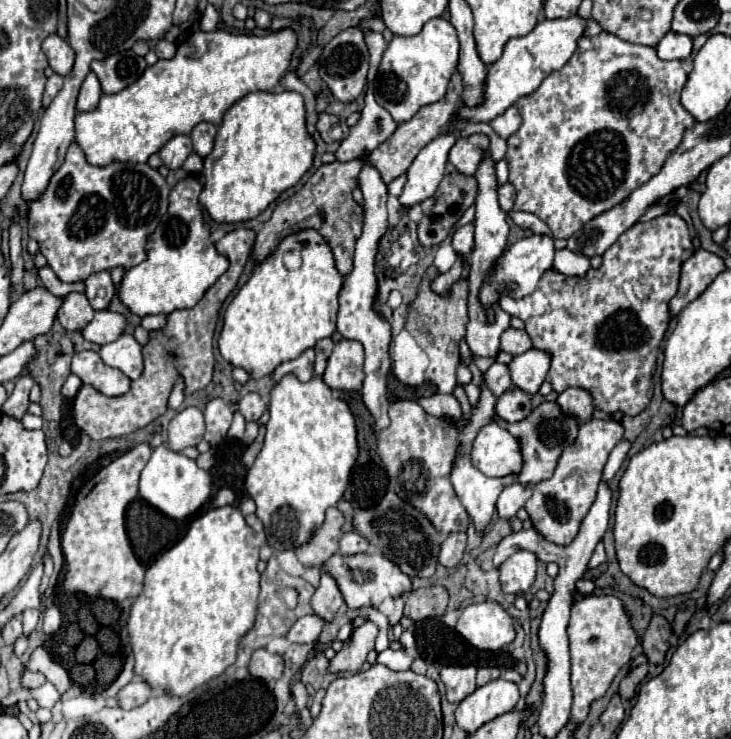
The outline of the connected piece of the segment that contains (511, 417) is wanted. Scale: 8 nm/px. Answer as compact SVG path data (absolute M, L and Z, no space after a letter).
M518 387L504 391L496 401L496 415L508 423L518 423L526 419L530 411L532 411L530 395L526 391L520 391Z

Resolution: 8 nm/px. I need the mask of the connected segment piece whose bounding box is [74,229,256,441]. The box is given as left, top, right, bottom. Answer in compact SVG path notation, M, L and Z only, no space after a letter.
M234 229L216 243L218 253L230 259L228 271L206 291L206 295L194 307L178 309L170 313L168 325L162 331L150 333L150 341L144 347L144 373L136 381L132 381L132 387L126 395L106 397L96 389L92 389L90 385L82 385L82 389L74 399L74 421L84 433L100 441L100 439L122 437L132 431L138 431L168 409L168 395L178 375L182 375L186 381L186 395L204 389L212 381L212 371L214 371L212 337L218 321L218 311L226 301L226 297L230 295L230 291L236 287L238 277L248 261L254 239L256 233L252 229Z

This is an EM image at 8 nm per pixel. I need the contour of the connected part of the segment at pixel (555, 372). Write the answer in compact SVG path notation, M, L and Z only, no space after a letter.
M662 215L652 221L638 221L602 255L602 267L590 269L586 277L566 277L554 269L546 271L536 291L522 299L502 297L500 307L514 317L520 317L526 325L536 349L544 349L552 355L548 381L552 389L562 393L568 387L580 387L596 397L596 407L604 413L622 411L624 415L642 413L652 395L652 375L656 371L656 355L660 341L668 329L670 309L668 303L678 291L680 267L692 257L694 245L688 233L688 225L680 215Z

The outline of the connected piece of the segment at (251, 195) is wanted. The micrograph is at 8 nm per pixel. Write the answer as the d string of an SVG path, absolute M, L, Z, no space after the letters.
M296 91L248 93L226 111L224 123L218 127L214 149L204 159L204 169L200 173L200 181L204 183L200 205L208 211L208 215L214 221L240 223L258 217L280 193L294 187L300 181L300 177L312 167L316 155L316 141L306 129L304 113L306 111L302 95Z

